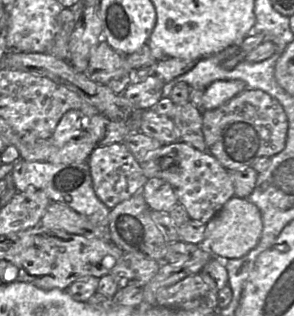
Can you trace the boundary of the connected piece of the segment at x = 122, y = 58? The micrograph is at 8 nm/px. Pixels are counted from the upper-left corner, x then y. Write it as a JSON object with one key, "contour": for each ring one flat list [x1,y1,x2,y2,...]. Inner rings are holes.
{"contour":[[100,41,91,51,89,64,84,74,92,81,106,85,131,70,126,55,113,49,107,42]]}

